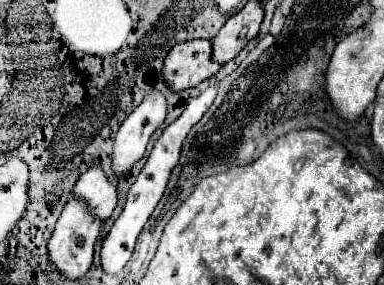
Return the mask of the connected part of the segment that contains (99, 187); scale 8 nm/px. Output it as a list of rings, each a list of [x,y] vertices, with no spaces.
[[[89,167],[89,171],[85,171],[79,177],[79,181],[75,183],[71,195],[85,199],[85,203],[89,203],[93,215],[97,215],[97,219],[101,219],[101,221],[109,219],[109,215],[113,213],[113,209],[117,205],[115,183],[105,177],[101,167]]]

